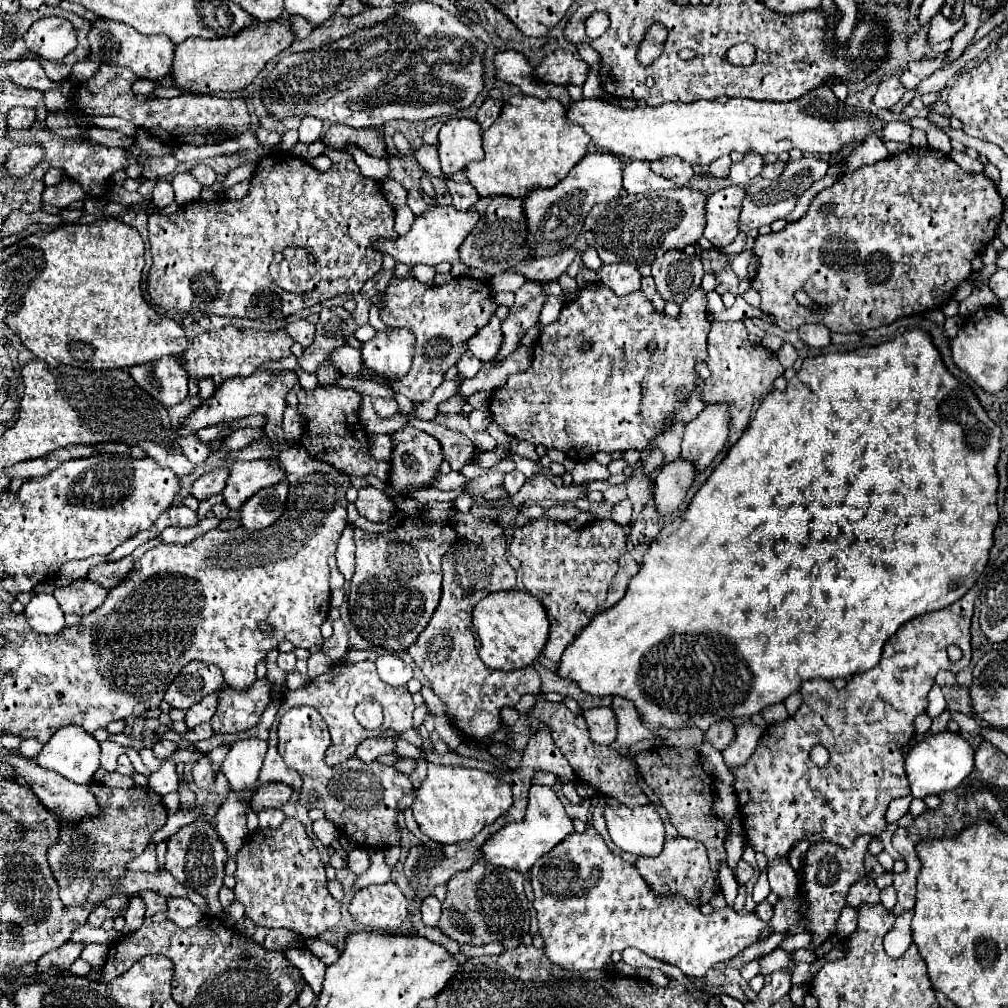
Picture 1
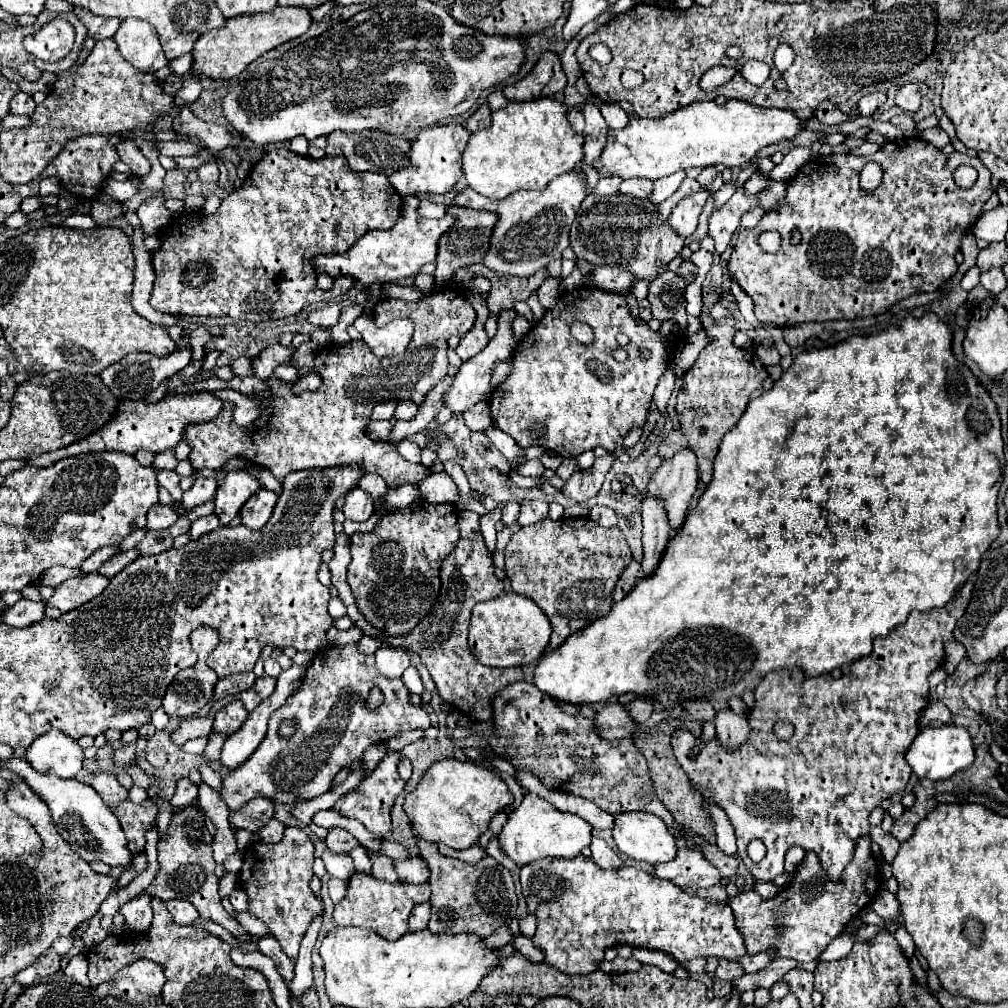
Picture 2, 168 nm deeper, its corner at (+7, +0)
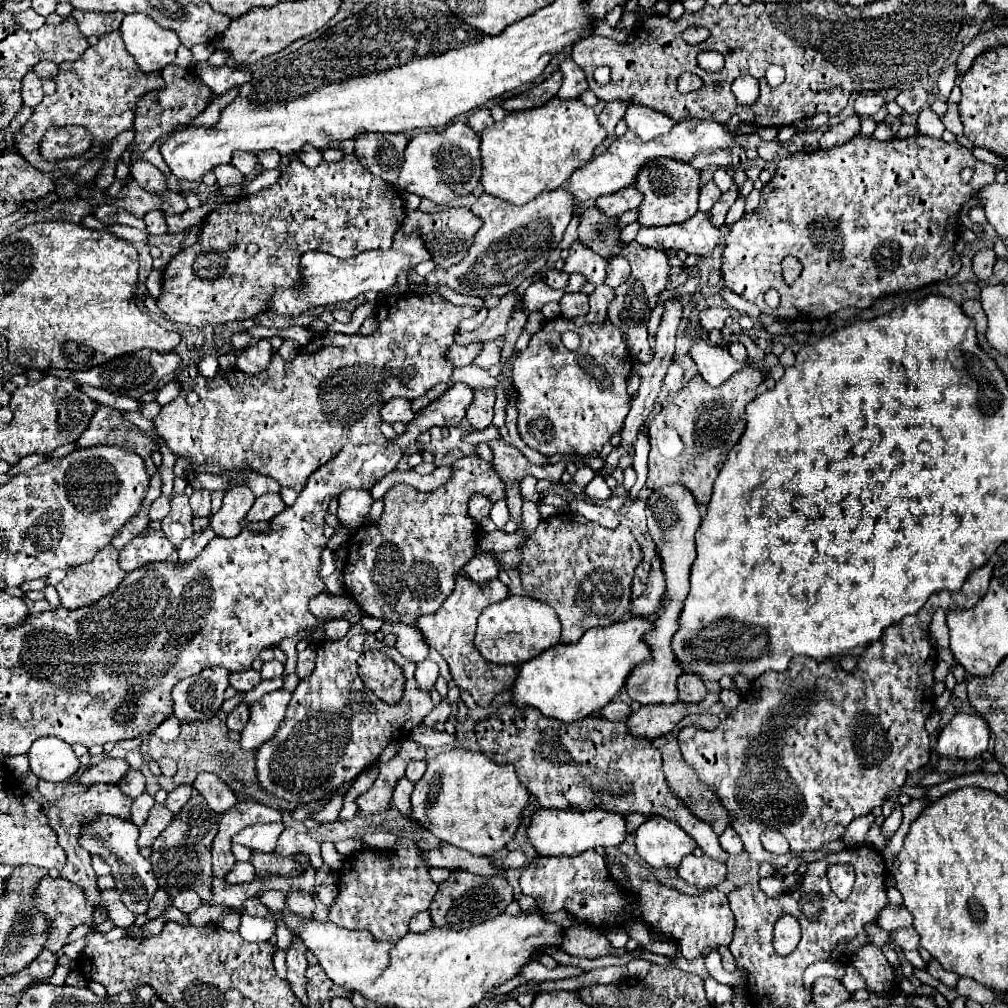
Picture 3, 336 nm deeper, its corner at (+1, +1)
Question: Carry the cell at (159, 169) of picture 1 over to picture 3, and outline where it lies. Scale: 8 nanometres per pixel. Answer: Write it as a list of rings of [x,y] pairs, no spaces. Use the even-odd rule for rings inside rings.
[[[236,150],[234,156],[232,156],[232,162],[230,162],[236,170],[240,170],[242,174],[252,174],[256,170],[256,156],[252,152],[242,152],[242,150]]]

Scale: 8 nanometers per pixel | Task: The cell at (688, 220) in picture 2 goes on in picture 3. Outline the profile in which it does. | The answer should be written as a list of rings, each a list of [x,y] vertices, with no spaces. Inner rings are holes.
[[[656,158],[640,170],[636,186],[644,194],[644,202],[638,206],[638,222],[644,226],[670,226],[680,224],[692,218],[698,212],[698,194],[700,194],[700,172],[686,162],[672,162],[670,158]]]

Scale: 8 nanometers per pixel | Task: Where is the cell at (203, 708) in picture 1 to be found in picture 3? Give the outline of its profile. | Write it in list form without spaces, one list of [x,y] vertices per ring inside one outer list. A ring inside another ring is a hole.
[[[244,670],[244,672],[236,672],[236,674],[230,674],[230,686],[238,692],[246,692],[246,690],[252,690],[254,686],[260,684],[260,672],[256,670]]]

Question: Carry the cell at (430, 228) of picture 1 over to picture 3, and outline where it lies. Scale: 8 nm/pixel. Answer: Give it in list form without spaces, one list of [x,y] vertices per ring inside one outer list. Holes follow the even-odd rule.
[[[398,230],[394,234],[394,242],[388,250],[366,250],[348,260],[340,260],[326,252],[304,252],[302,260],[300,260],[300,274],[304,278],[306,288],[300,292],[280,290],[280,294],[272,296],[272,304],[274,304],[272,310],[276,314],[300,314],[300,312],[306,312],[316,306],[348,302],[368,290],[374,290],[380,294],[390,294],[392,288],[396,286],[398,274],[404,268],[412,270],[416,264],[430,260],[430,258],[432,256],[426,250],[426,244],[424,244],[420,232],[406,234],[402,230]]]

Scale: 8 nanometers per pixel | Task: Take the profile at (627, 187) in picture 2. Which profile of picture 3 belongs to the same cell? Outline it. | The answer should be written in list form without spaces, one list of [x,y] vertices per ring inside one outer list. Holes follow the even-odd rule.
[[[624,188],[624,190],[618,190],[616,194],[610,194],[610,196],[600,196],[596,200],[596,206],[608,214],[608,216],[618,216],[618,214],[624,214],[626,210],[632,210],[636,208],[640,202],[644,200],[644,194],[640,194],[640,190],[636,188]]]

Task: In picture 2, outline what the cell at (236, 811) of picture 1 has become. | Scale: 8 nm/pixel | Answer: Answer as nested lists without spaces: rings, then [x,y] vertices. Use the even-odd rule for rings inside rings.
[[[354,643],[326,645],[306,669],[300,689],[270,717],[268,733],[254,755],[250,755],[242,767],[228,771],[220,795],[230,811],[238,811],[254,797],[272,797],[274,801],[288,805],[314,799],[326,793],[336,773],[358,761],[370,745],[384,743],[402,731],[428,727],[428,713],[410,703],[410,691],[404,687],[402,679],[386,679],[376,673],[374,655],[358,653]],[[372,687],[378,687],[384,695],[384,701],[376,711],[366,709]],[[284,721],[294,723],[294,735],[282,737],[278,733]]]

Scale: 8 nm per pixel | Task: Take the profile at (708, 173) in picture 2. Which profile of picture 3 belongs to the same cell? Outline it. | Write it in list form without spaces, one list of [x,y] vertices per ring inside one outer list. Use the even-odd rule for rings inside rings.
[[[710,180],[710,182],[706,182],[704,186],[702,186],[702,190],[700,190],[700,210],[704,210],[704,212],[708,212],[708,210],[712,210],[712,206],[716,204],[716,200],[720,198],[720,188],[716,186],[716,182],[714,180]]]

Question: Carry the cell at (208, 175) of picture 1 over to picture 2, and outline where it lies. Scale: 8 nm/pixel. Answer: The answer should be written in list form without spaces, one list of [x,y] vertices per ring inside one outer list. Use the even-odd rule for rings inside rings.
[[[210,161],[198,169],[198,175],[200,175],[202,183],[212,183],[212,181],[218,181],[220,171],[218,171],[218,165],[214,161]]]

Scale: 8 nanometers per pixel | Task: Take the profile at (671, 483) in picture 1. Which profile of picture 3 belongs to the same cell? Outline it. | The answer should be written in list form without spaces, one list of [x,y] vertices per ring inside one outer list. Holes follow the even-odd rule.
[[[656,554],[656,558],[650,564],[646,588],[644,588],[642,596],[638,596],[634,600],[630,614],[632,616],[648,616],[652,612],[656,612],[662,602],[664,592],[666,592],[666,580],[664,580],[664,572],[662,572],[662,558],[658,558],[658,554]]]

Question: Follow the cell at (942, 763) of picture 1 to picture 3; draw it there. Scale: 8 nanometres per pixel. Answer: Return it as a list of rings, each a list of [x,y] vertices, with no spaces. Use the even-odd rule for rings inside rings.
[[[958,714],[936,738],[934,754],[938,758],[956,758],[956,760],[980,758],[982,752],[986,752],[988,738],[990,730],[984,718]]]

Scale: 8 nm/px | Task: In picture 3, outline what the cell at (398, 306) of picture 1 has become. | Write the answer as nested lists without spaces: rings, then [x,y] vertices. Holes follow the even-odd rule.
[[[432,292],[428,296],[416,296],[416,294],[388,294],[388,298],[382,298],[378,304],[384,304],[384,308],[378,310],[378,318],[380,318],[380,326],[376,332],[368,334],[368,336],[360,336],[360,334],[354,334],[354,336],[346,336],[346,334],[326,334],[326,336],[318,336],[314,338],[312,342],[308,342],[300,352],[298,356],[292,360],[292,362],[284,362],[278,354],[274,354],[274,360],[272,360],[272,366],[264,372],[264,374],[244,374],[240,370],[232,370],[232,372],[218,372],[214,378],[204,378],[198,374],[196,370],[196,364],[190,362],[178,376],[180,380],[184,382],[184,388],[182,388],[182,394],[178,398],[174,398],[170,404],[166,404],[162,408],[162,412],[154,418],[154,424],[156,424],[156,432],[164,438],[164,442],[168,444],[168,448],[176,454],[176,456],[184,456],[192,462],[194,470],[196,472],[222,472],[222,470],[228,470],[232,472],[232,482],[230,484],[242,484],[242,480],[236,476],[238,470],[242,470],[244,466],[252,468],[254,472],[258,474],[266,474],[270,478],[274,478],[280,486],[286,486],[286,488],[294,488],[296,492],[300,492],[304,488],[304,482],[308,480],[308,476],[318,470],[322,464],[326,464],[328,460],[332,460],[346,444],[388,444],[386,436],[378,430],[378,422],[380,422],[380,406],[384,402],[388,402],[390,398],[394,396],[400,396],[400,398],[418,398],[418,396],[424,396],[432,386],[440,384],[440,382],[450,382],[450,376],[452,376],[452,370],[454,366],[450,364],[448,360],[448,348],[452,346],[454,342],[454,334],[458,332],[458,326],[464,318],[470,318],[470,316],[476,316],[478,314],[478,308],[472,308],[472,306],[454,306],[450,304],[446,298],[442,298],[438,292]],[[188,390],[196,390],[200,400],[198,404],[194,406],[188,406],[186,400],[184,400],[184,394]]]

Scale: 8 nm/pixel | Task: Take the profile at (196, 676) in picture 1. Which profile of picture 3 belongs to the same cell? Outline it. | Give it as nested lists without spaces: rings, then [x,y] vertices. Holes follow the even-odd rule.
[[[204,668],[200,674],[180,680],[172,690],[174,716],[180,722],[210,720],[220,712],[230,672],[224,668]]]

